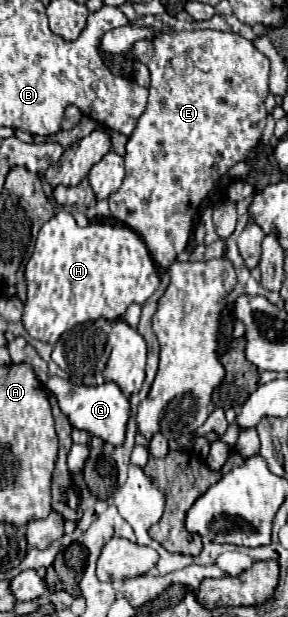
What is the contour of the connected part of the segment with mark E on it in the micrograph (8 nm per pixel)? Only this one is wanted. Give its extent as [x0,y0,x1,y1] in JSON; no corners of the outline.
[107,30,269,268]

